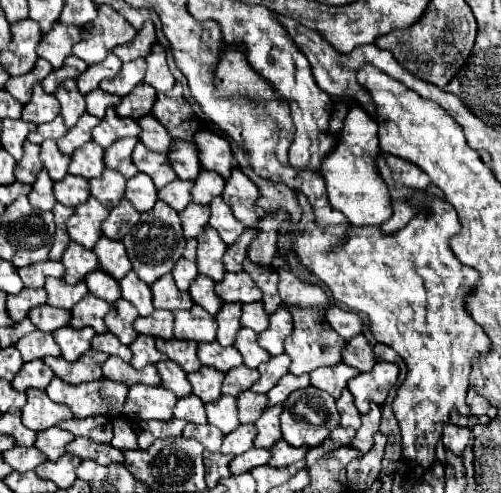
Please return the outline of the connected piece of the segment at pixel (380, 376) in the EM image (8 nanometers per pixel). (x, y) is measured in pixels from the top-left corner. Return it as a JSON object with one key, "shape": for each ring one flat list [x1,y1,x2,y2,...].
{"shape":[[377,363,371,371,353,377,347,389,351,391,357,409,361,413,367,413,367,403,383,405,389,389,397,383,397,375,399,367,395,363]]}

